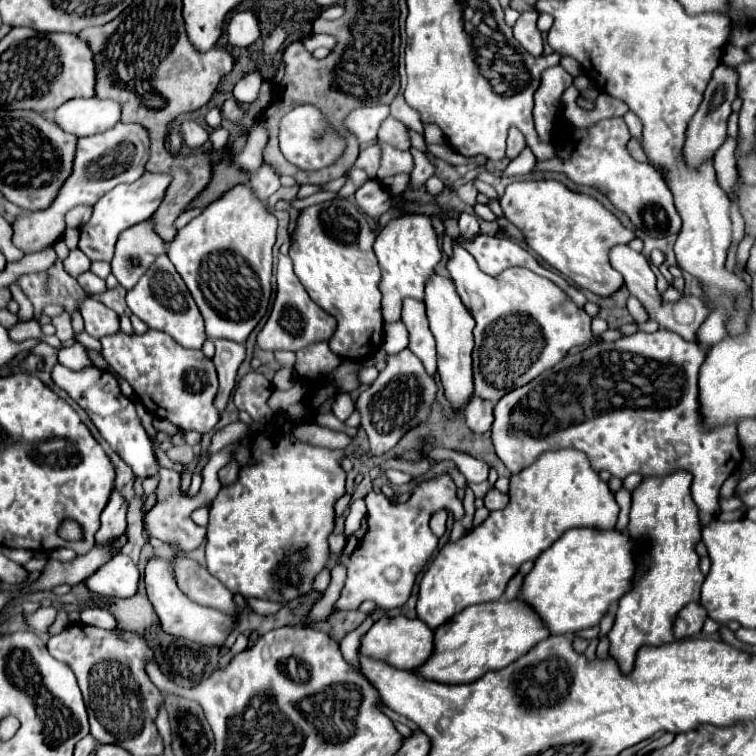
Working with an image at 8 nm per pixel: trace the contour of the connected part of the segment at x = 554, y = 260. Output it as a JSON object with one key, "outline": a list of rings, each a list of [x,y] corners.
{"outline":[[[526,181],[508,185],[500,199],[500,207],[506,219],[522,229],[528,247],[578,287],[598,297],[610,297],[624,285],[624,277],[612,269],[608,253],[612,247],[632,241],[634,233],[622,227],[622,223],[596,199],[574,193],[558,181]]]}

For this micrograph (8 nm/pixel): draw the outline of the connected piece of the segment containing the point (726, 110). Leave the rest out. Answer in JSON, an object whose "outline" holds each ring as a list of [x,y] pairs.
{"outline":[[[720,63],[720,67],[716,67],[712,81],[708,83],[708,89],[704,93],[704,101],[700,103],[696,115],[690,119],[688,129],[686,129],[686,143],[682,149],[684,161],[688,167],[698,169],[704,161],[712,159],[718,151],[718,147],[726,141],[726,121],[732,113],[730,105],[736,99],[736,71],[724,63]]]}

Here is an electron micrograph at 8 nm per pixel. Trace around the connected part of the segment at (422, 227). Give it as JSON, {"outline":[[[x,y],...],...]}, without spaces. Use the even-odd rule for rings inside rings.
{"outline":[[[402,215],[390,221],[378,235],[374,251],[382,269],[382,319],[394,323],[402,315],[402,301],[406,297],[424,301],[424,287],[436,273],[436,265],[442,259],[438,237],[426,215]]]}

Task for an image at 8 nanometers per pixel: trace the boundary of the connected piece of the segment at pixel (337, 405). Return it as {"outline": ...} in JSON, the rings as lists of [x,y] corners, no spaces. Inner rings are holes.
{"outline":[[[338,391],[338,393],[334,395],[332,413],[334,413],[340,421],[346,421],[346,419],[352,415],[352,411],[354,411],[354,401],[350,399],[350,395],[348,395],[348,393]]]}

